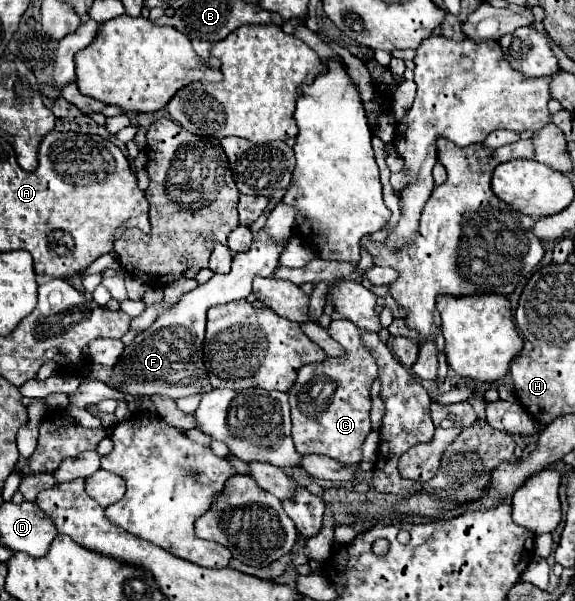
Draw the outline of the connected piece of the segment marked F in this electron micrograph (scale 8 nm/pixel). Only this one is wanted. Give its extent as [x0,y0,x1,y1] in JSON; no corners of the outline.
[109,229,287,399]

